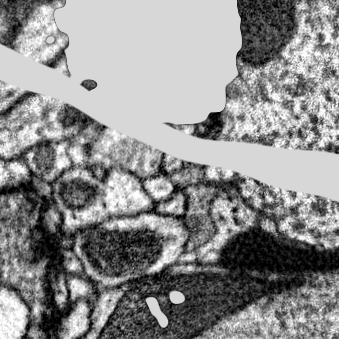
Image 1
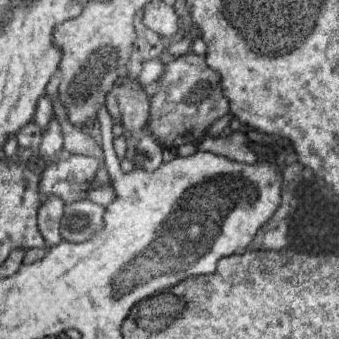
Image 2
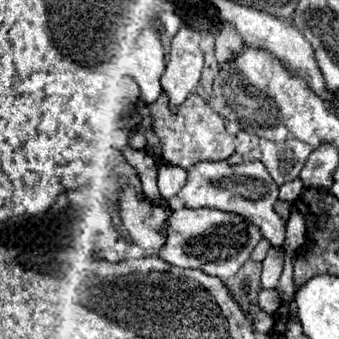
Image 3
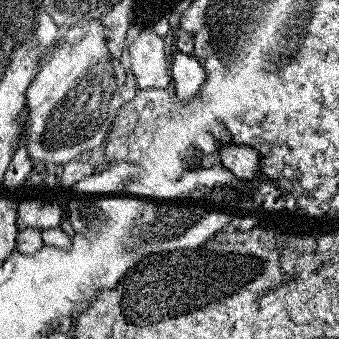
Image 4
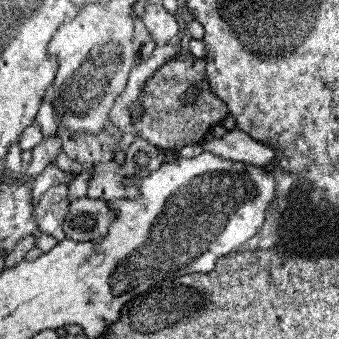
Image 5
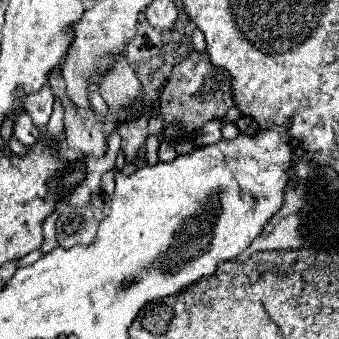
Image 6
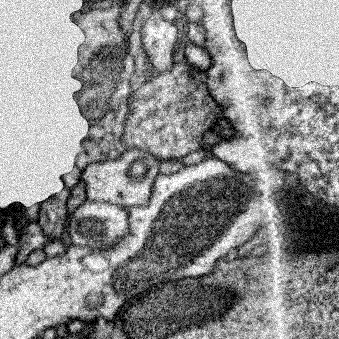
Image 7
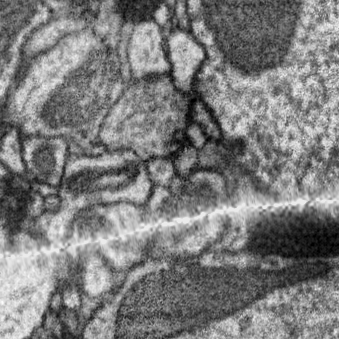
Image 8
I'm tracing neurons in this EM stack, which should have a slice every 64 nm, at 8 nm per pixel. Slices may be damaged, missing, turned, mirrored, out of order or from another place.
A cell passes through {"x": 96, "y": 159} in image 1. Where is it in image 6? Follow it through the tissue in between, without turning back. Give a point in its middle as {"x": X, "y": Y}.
{"x": 197, "y": 93}

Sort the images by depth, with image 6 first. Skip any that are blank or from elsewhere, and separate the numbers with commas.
6, 2, 5, 7, 4, 8, 3, 1

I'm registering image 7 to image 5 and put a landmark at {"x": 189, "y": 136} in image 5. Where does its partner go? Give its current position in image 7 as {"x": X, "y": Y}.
{"x": 190, "y": 142}

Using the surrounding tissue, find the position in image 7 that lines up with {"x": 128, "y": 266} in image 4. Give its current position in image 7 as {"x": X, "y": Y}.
{"x": 124, "y": 292}

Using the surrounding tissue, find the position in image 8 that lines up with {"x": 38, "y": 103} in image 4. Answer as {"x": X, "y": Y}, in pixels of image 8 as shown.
{"x": 38, "y": 82}

